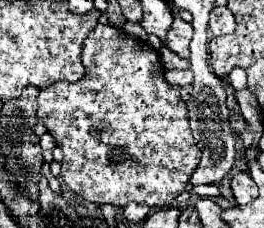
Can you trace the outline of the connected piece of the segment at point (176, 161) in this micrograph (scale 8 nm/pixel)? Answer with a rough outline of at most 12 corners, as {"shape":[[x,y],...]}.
{"shape":[[99,24],[39,92],[61,178],[163,208],[199,164],[159,54]]}

